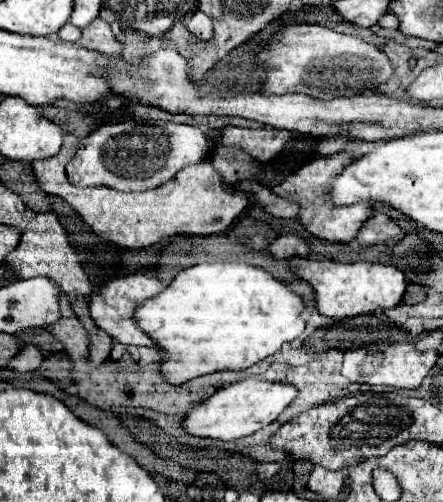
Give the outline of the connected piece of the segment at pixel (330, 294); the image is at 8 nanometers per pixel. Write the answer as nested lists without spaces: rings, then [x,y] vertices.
[[[290,258],[288,264],[298,274],[298,278],[304,278],[314,288],[316,310],[322,316],[334,320],[372,314],[378,308],[394,308],[400,304],[406,290],[406,278],[394,266],[368,264],[368,262],[338,264],[330,260],[320,262],[320,260],[306,260],[306,258]]]

